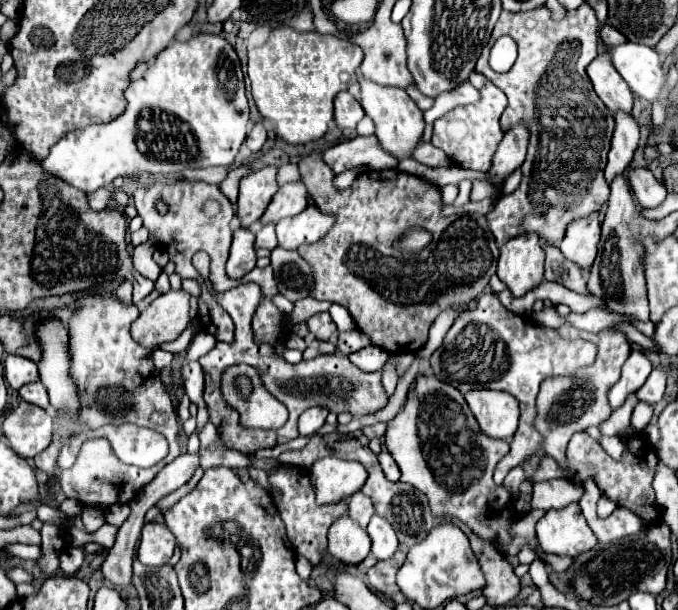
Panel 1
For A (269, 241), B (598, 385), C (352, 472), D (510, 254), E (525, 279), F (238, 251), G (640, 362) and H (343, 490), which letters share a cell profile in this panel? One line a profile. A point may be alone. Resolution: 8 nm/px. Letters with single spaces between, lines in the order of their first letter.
A
B
C H
D E
F
G

